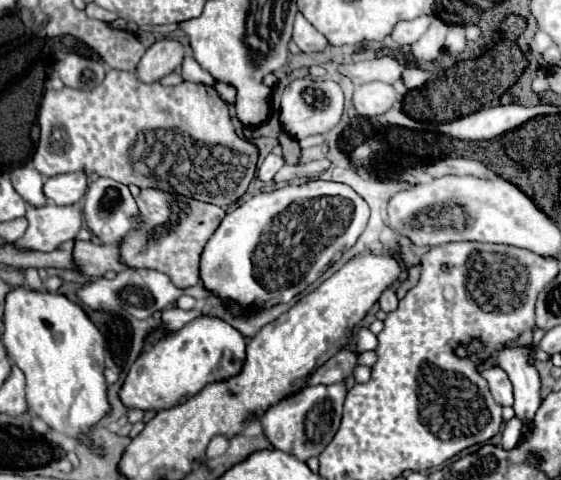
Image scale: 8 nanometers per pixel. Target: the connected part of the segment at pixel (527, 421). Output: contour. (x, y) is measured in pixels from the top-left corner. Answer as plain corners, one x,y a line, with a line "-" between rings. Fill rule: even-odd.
505,348
505,350
497,350
487,362
497,360
499,366
507,372
511,384
513,384
513,392
515,392
515,416
521,420
523,428
521,428
521,438
519,444
527,440
529,432
531,432
531,424
535,420
535,414
539,410
541,404
541,396
539,396
539,374
537,370
529,364
531,352
529,348

